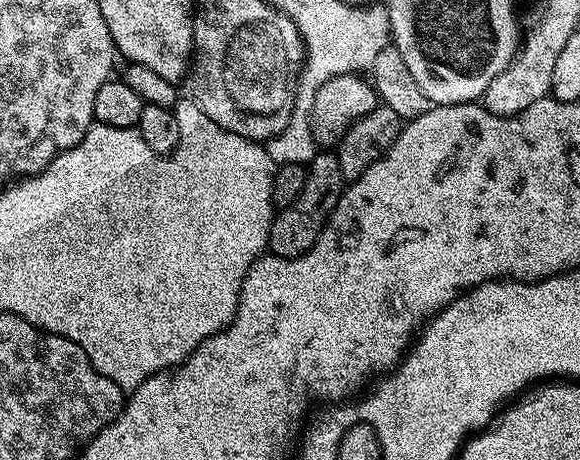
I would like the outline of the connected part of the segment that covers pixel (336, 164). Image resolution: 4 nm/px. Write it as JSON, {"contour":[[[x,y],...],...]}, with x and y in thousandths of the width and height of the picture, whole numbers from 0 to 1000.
{"contour":[[[552,328],[528,363],[529,385],[517,426],[502,446],[476,459],[467,483],[460,535],[466,554],[483,557],[486,565],[503,565],[536,541],[595,415],[588,352],[576,328]]]}

